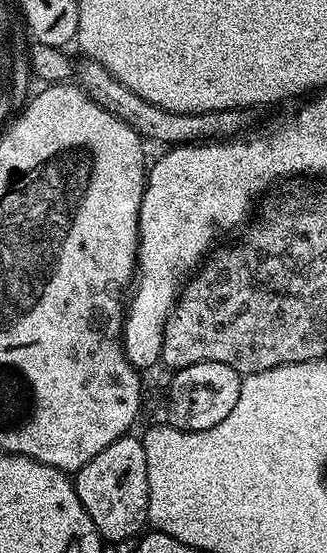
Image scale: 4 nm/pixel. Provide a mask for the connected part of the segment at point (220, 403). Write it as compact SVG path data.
M197 362L179 368L170 383L167 424L178 431L203 432L224 421L239 400L242 376L230 365L220 362Z

